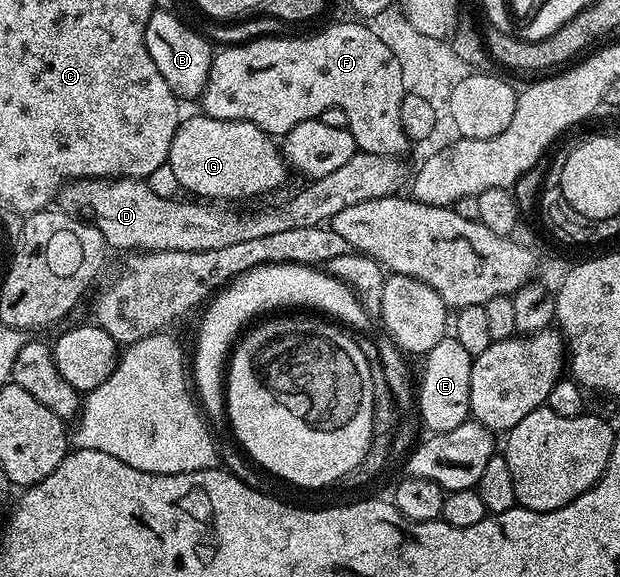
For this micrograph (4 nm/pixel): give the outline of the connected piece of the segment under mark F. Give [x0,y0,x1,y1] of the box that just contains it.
[199,20,411,157]

